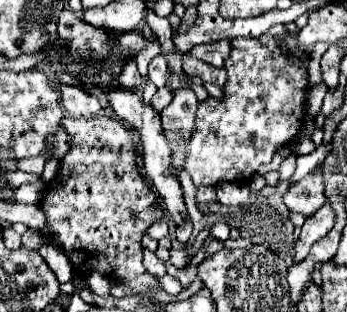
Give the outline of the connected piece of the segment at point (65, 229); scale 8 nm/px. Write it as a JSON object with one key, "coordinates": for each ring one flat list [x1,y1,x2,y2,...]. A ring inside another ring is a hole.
{"coordinates":[[98,117,98,119,62,119,62,127,72,137,68,153,60,161,60,169,56,177,46,183,48,189,42,191,40,209,46,215,46,225,42,229,28,229,22,235,22,247,30,251,38,251,44,243,54,243,62,253,66,253,72,267,78,271,80,277,86,279,92,271,98,271,100,275,118,281,138,293,144,291,158,291,160,283,154,279,142,265,142,245,140,239,154,221,164,217,164,207,160,197,144,183,136,169,136,151,138,141,134,141,128,133,128,129,112,119]]}

